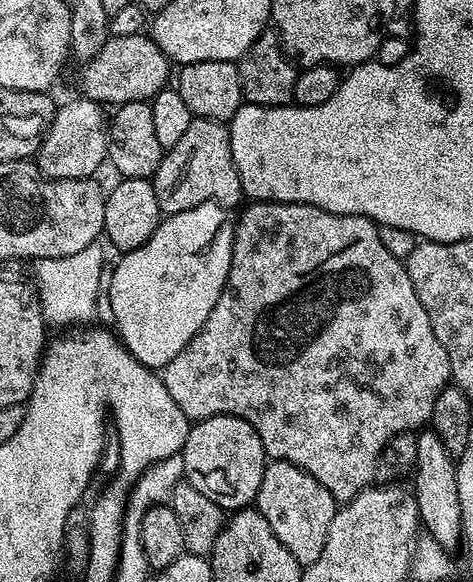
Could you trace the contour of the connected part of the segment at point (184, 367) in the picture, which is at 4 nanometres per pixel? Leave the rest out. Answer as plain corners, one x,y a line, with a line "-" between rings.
251,201
246,205
247,208
244,206
238,212
239,219
235,223
233,257
225,289
221,297
217,297
217,305
213,305
213,313
209,313
205,325
197,329
193,341
189,341
189,345
185,345
169,365
162,367
161,378
165,389
169,389
169,397
177,401
177,409
181,409
187,419
198,421
232,415
249,421
257,437
261,437
268,460
284,459
305,469
309,477
317,477
317,481
329,489
336,504
342,505
372,486
375,471
379,468
379,456
394,435
402,431
418,432
430,424
437,397
451,383
449,353
445,353
445,345
441,345
441,341
437,341
437,333
433,333
429,313
425,313
425,305
421,305
421,297
417,297
417,289
413,289
406,262
393,257
393,253
385,249
379,227
371,219
360,215
334,215
314,207
312,203

